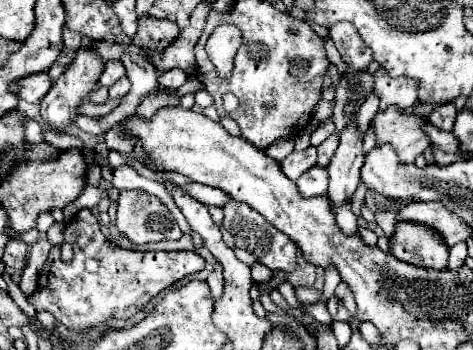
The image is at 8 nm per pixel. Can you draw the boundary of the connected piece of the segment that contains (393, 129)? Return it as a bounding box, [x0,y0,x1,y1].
[372,107,430,163]

